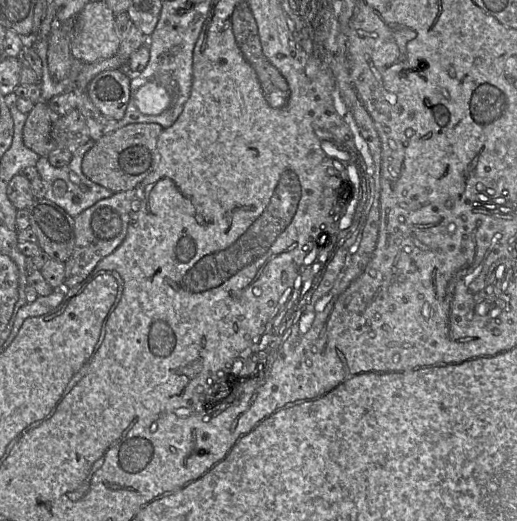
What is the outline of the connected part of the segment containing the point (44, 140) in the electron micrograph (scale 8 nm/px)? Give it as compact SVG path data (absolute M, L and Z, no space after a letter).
M39 100L27 114L23 127L24 145L40 157L50 154L50 131L52 122L47 114L47 103Z

